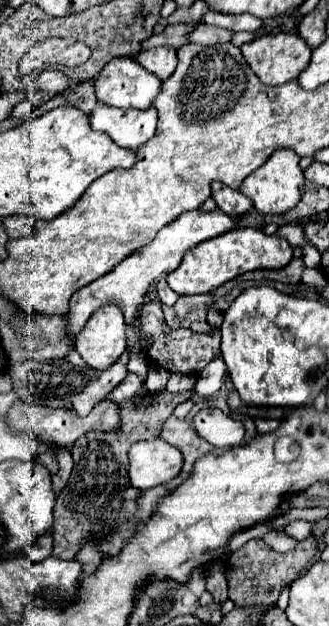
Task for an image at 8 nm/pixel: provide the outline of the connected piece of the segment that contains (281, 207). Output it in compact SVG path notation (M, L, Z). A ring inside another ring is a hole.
M277 149L267 159L265 165L255 169L255 173L251 173L243 181L239 191L253 201L253 207L257 209L257 213L277 215L277 213L285 213L285 211L293 209L301 201L301 185L303 183L305 183L305 177L303 177L303 171L299 167L297 153L293 153L291 149Z

